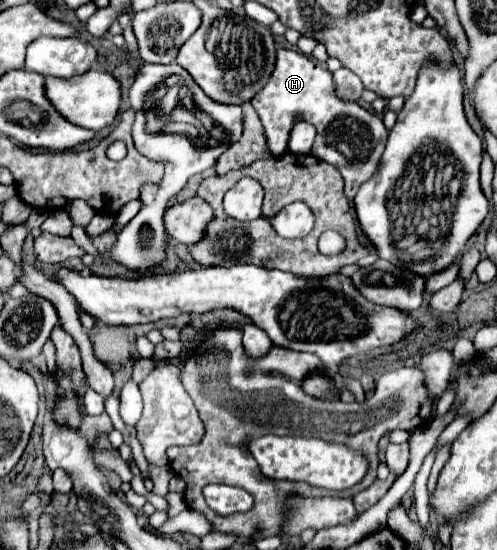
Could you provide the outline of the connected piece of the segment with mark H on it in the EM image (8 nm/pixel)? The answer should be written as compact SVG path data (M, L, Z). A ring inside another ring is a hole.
M279 48L271 80L267 82L267 88L263 88L263 92L251 100L251 104L263 122L271 154L275 156L281 156L286 151L291 116L295 112L303 112L303 120L317 128L317 138L313 144L315 156L339 168L345 178L345 194L349 200L355 198L359 186L377 170L389 134L383 126L383 120L355 102L339 100L335 96L331 72L325 70L321 62L315 62L297 50Z

